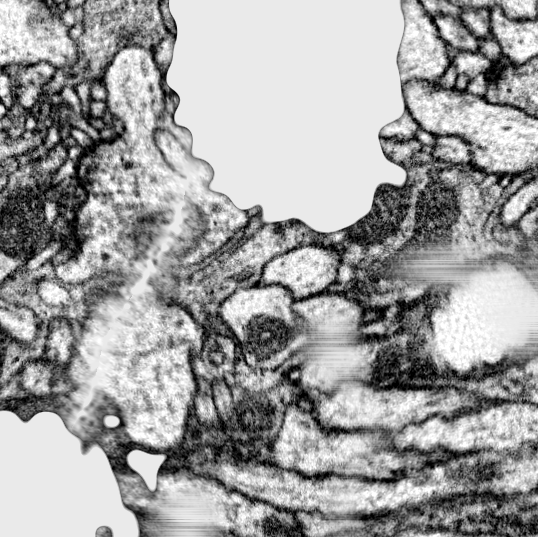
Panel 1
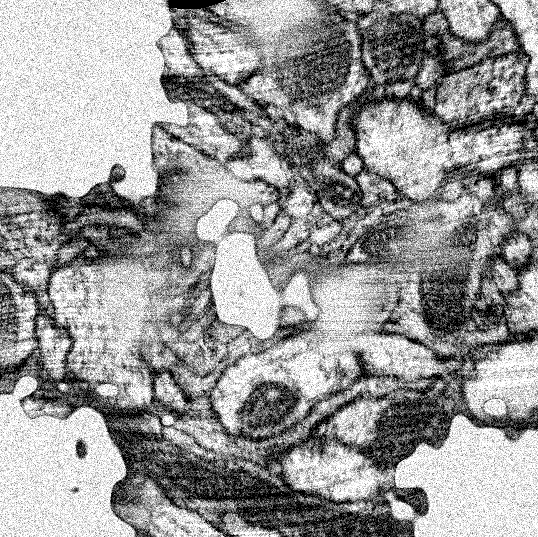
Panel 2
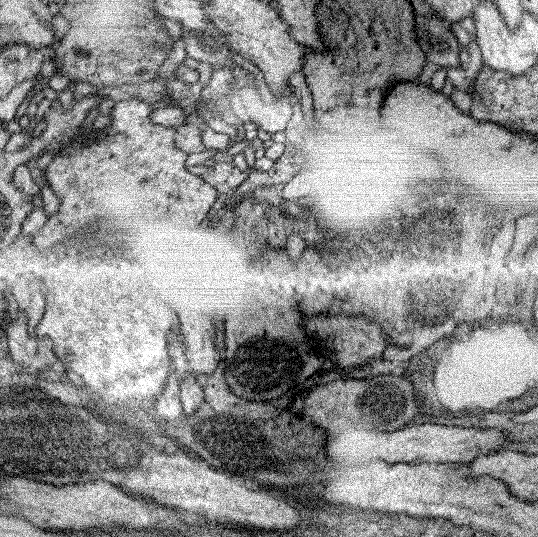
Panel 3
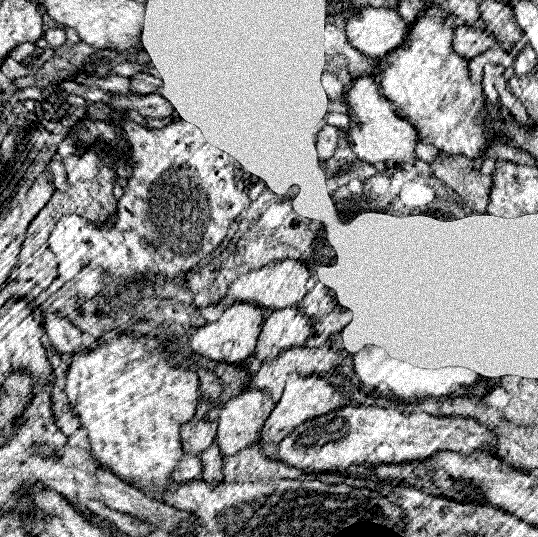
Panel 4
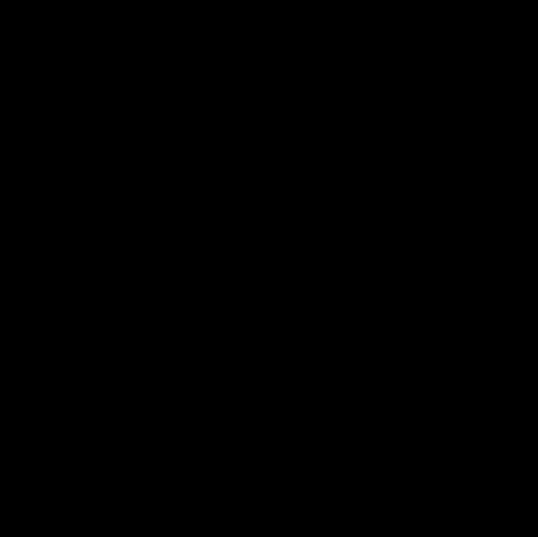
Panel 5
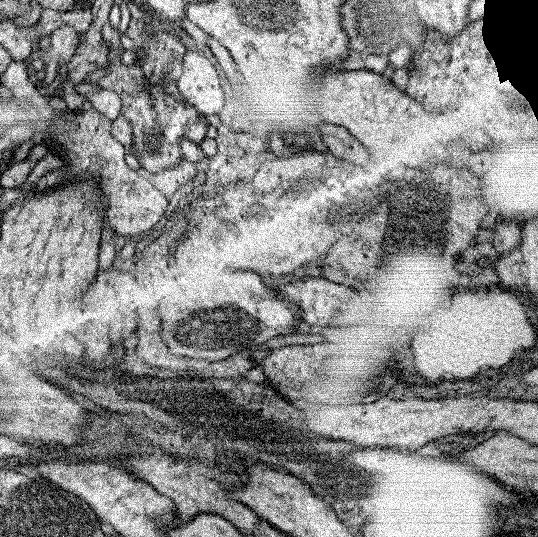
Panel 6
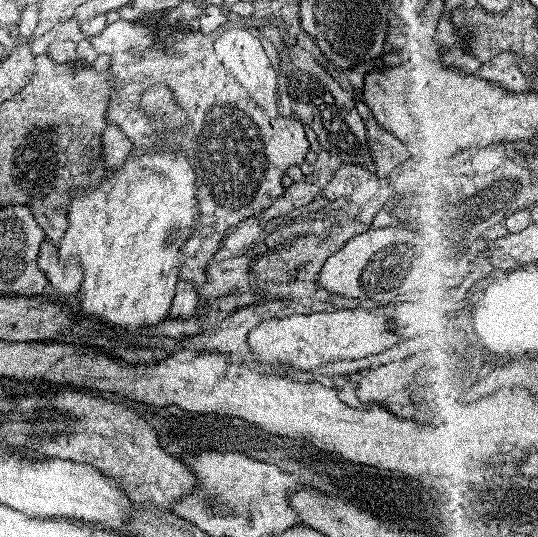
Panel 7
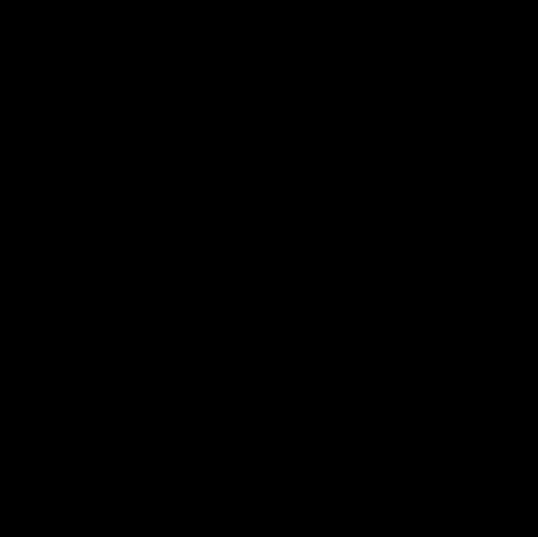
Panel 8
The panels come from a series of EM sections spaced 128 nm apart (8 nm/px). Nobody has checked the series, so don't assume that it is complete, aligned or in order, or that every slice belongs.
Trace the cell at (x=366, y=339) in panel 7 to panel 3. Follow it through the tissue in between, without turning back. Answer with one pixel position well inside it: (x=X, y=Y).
(x=267, y=347)

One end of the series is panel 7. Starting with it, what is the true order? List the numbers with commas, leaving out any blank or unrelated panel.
7, 2, 6, 3, 1, 4

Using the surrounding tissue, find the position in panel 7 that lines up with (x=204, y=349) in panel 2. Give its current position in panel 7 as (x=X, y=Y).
(x=238, y=286)

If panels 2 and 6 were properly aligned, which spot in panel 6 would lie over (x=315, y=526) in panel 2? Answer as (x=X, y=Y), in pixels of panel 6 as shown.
(x=273, y=434)

